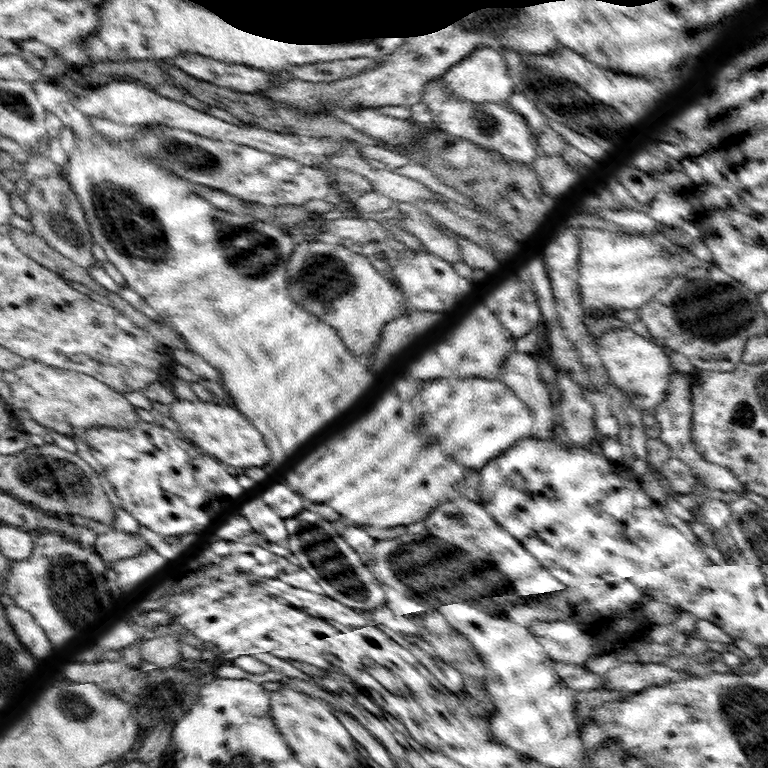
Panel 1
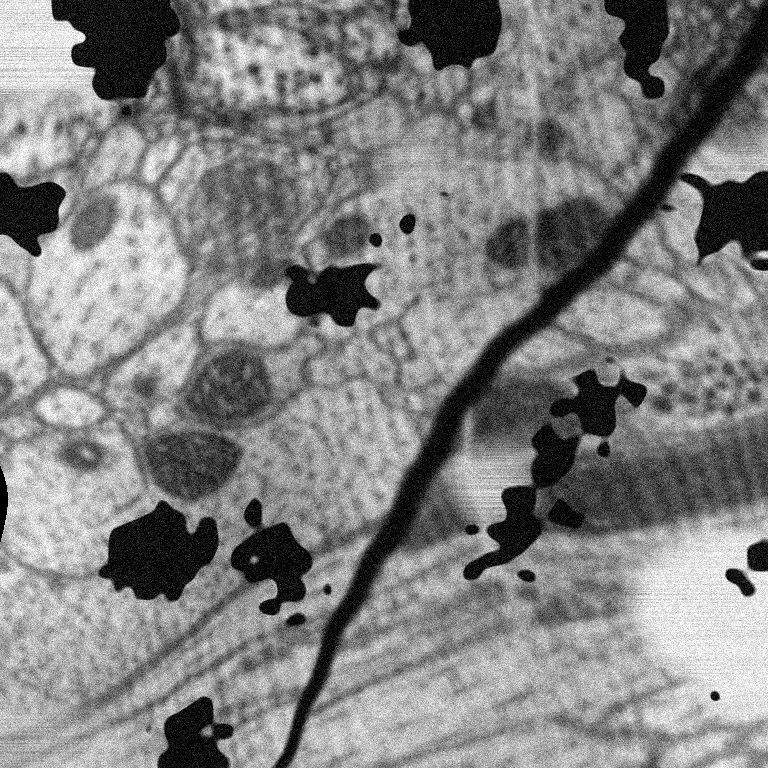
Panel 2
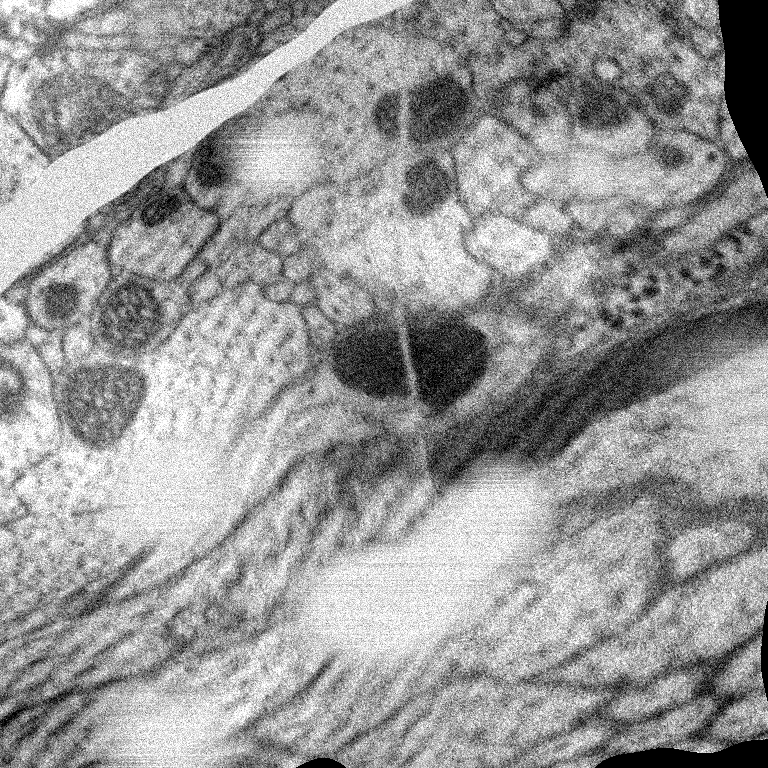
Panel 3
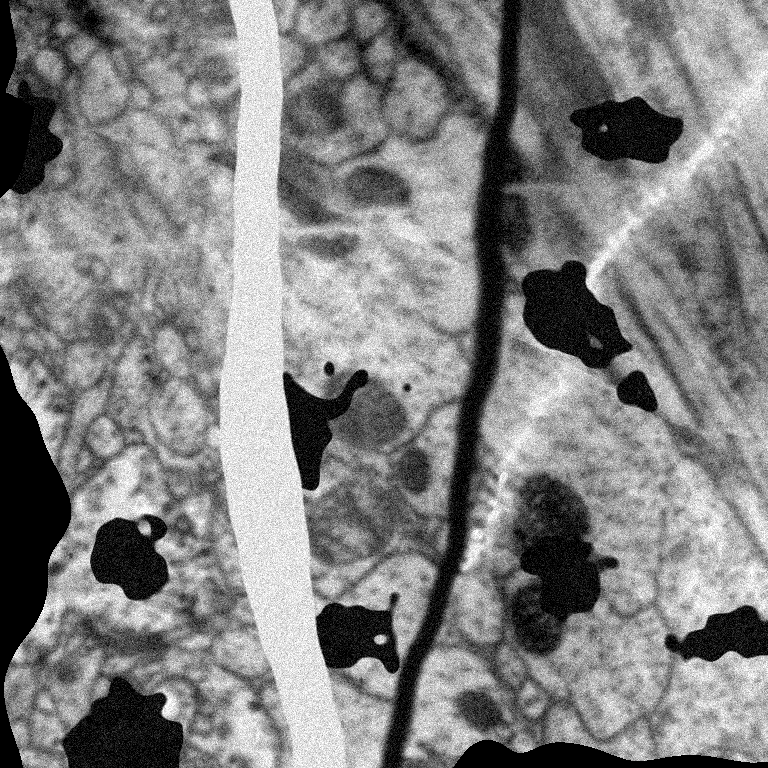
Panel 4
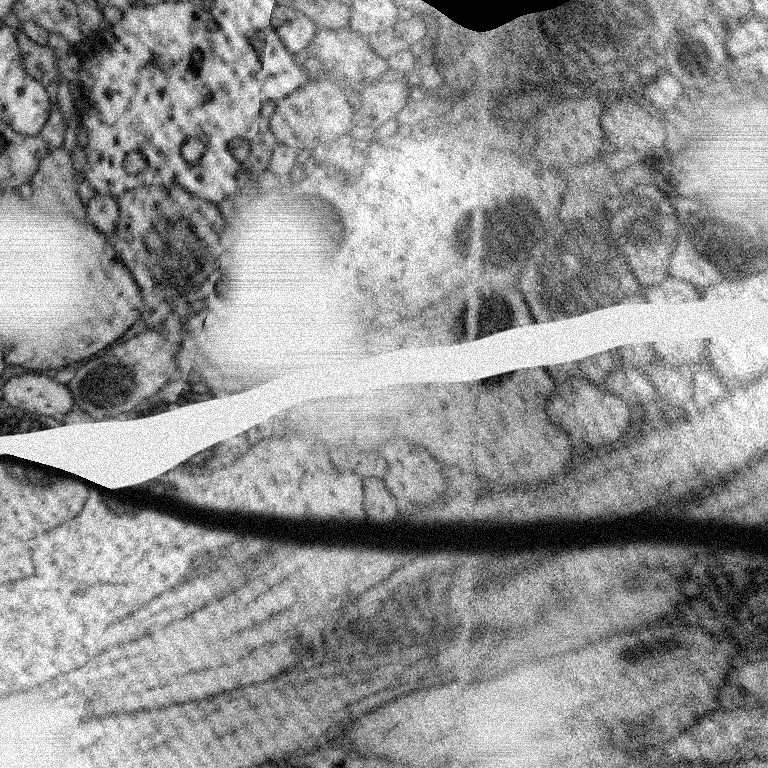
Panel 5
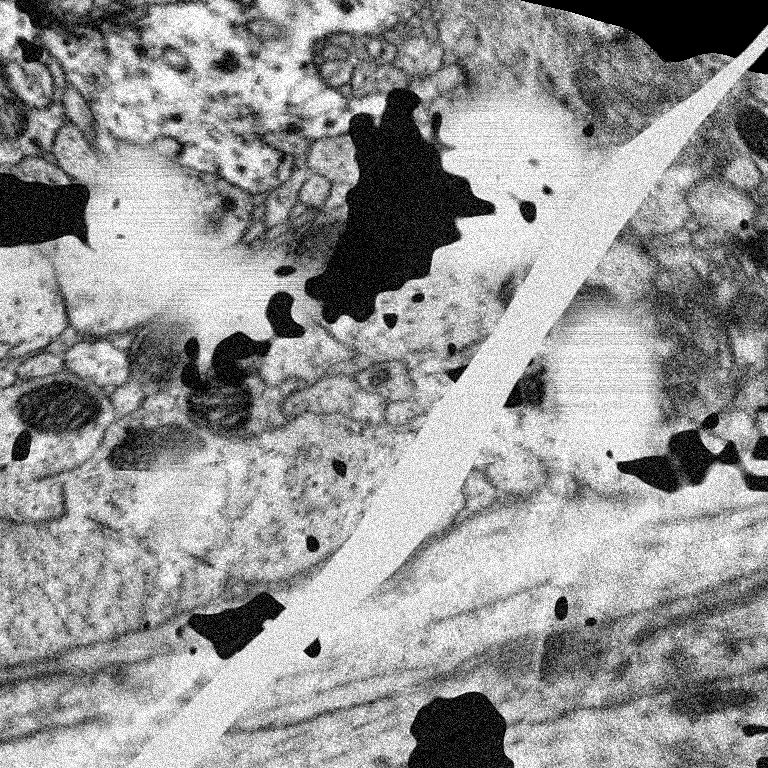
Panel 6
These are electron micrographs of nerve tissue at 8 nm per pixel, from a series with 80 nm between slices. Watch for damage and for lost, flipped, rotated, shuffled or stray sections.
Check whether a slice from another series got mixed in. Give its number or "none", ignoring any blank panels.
1

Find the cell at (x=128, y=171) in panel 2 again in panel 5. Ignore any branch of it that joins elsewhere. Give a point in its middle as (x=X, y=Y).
(x=54, y=188)

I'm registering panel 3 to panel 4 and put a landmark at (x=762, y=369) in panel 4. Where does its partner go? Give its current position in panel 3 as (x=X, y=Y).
(x=240, y=631)

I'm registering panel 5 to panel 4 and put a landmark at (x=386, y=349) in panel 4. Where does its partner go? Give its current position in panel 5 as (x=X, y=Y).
(x=354, y=269)

